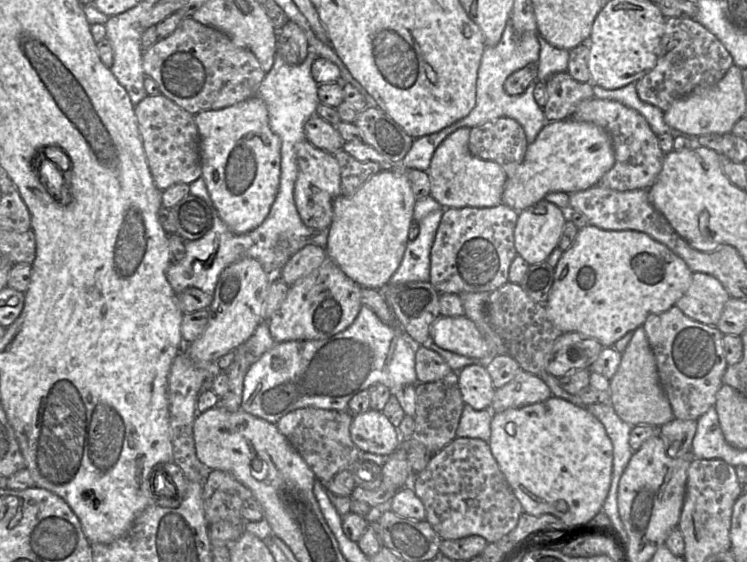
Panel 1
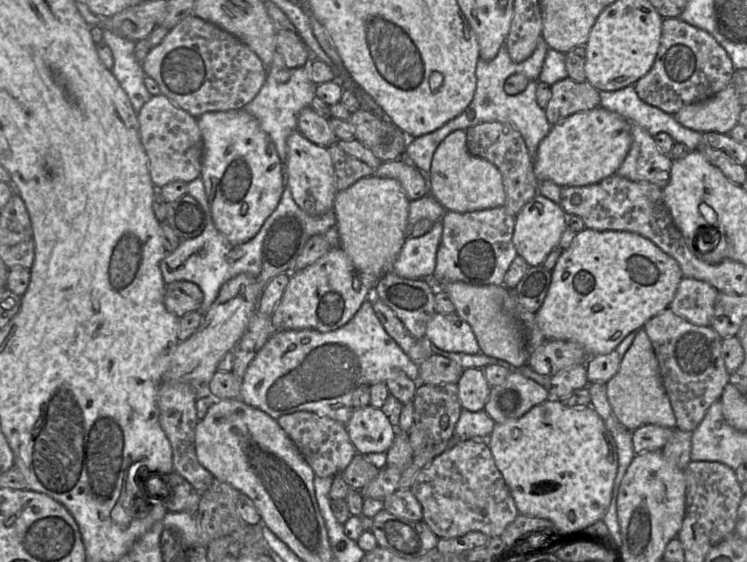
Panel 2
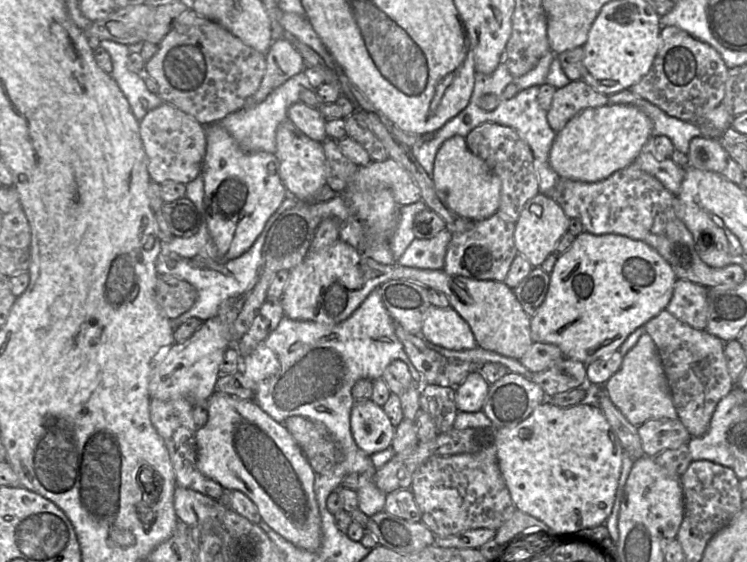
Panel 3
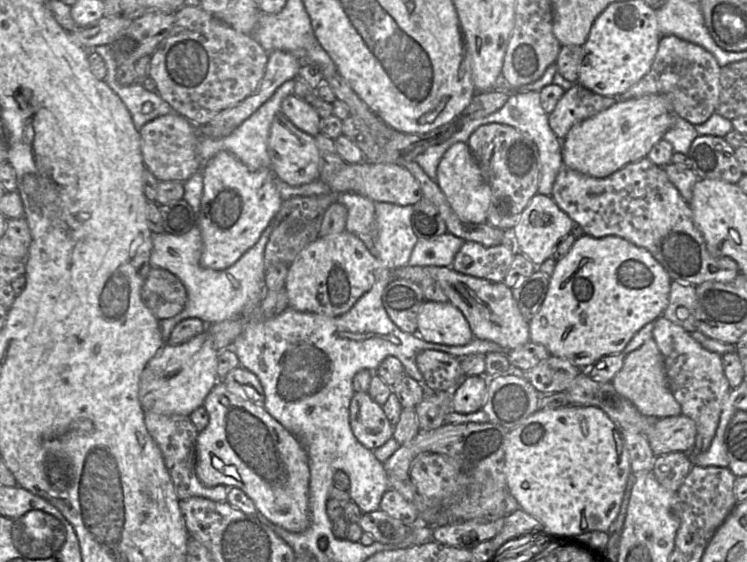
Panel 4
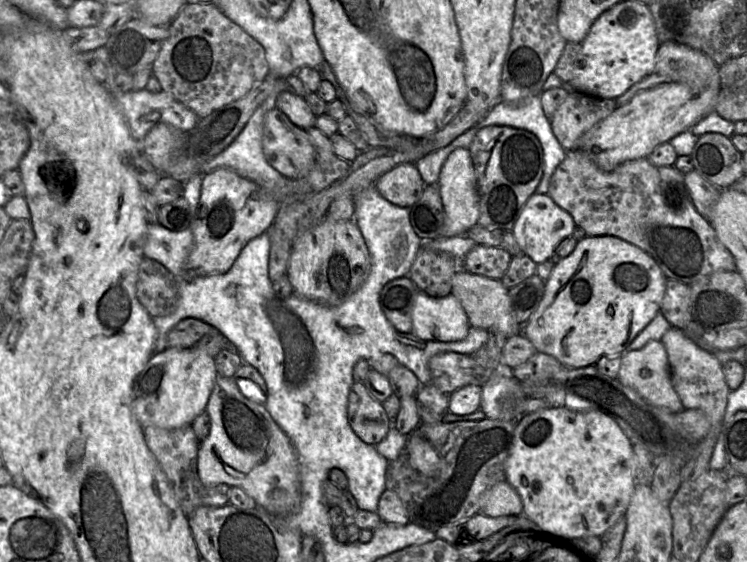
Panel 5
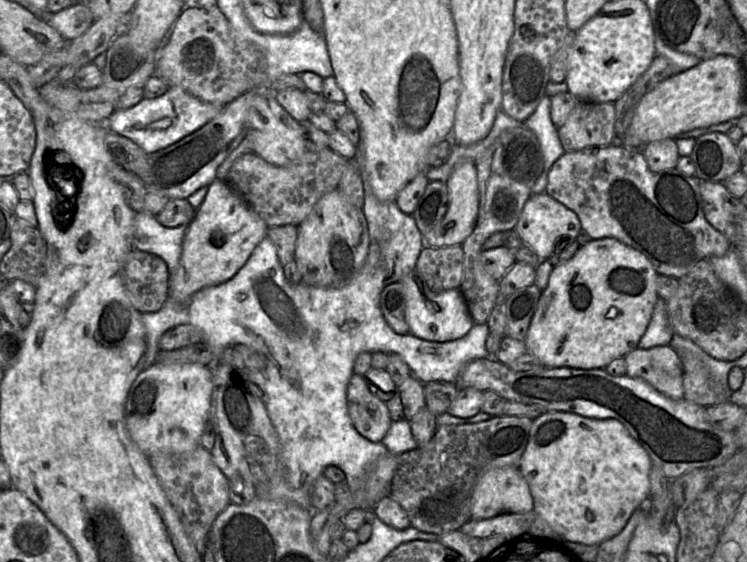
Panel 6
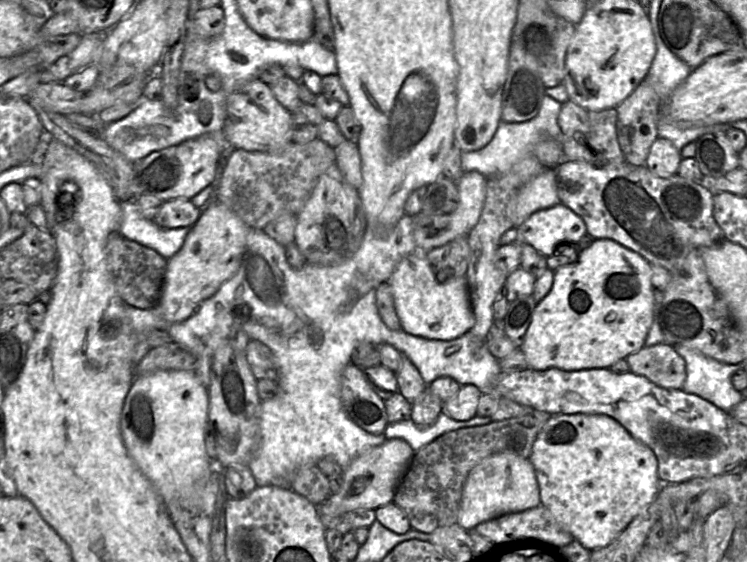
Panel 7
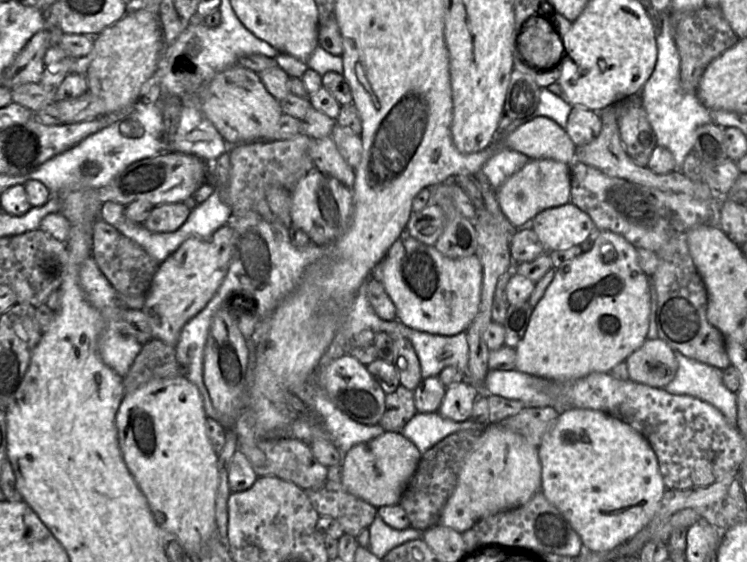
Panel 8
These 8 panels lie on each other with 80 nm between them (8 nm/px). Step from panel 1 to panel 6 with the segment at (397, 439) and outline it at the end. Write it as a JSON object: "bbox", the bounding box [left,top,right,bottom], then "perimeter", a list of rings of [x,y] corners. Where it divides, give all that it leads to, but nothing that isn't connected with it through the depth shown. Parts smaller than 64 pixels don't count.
{"bbox":[347,373,392,442],"perimeter":[[[353,373],[347,387],[347,407],[355,429],[371,442],[381,442],[392,423],[386,404],[368,389],[363,376]]]}

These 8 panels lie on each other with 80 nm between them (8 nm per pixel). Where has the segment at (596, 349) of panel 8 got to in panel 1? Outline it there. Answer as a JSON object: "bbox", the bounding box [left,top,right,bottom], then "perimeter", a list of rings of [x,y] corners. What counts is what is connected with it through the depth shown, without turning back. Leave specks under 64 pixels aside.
{"bbox":[546,225,693,347],"perimeter":[[[593,225],[580,229],[572,246],[563,253],[554,273],[554,284],[546,303],[549,320],[562,333],[578,332],[610,347],[629,331],[642,326],[651,315],[668,311],[686,293],[693,272],[685,261],[664,244],[644,232],[603,230]]]}

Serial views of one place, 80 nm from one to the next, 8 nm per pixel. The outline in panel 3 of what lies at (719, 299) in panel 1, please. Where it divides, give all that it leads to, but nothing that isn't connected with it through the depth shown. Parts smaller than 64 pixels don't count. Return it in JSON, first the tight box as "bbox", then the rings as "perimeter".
{"bbox":[666,279,709,330],"perimeter":[[[677,279],[666,309],[692,328],[705,330],[709,315],[708,288],[689,280]]]}

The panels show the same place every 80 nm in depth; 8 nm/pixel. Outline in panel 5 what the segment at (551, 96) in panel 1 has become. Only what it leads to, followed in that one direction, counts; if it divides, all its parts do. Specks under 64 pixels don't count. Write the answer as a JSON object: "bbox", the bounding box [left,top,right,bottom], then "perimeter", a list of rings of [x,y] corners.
{"bbox":[550,91,616,151],"perimeter":[[[569,91],[550,120],[553,133],[566,151],[576,150],[581,137],[616,108],[615,99]]]}

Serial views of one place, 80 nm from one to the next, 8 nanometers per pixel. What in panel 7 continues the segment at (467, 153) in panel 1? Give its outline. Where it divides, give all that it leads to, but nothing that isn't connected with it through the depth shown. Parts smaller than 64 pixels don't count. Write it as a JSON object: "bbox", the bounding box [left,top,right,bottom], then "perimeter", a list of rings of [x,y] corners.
{"bbox":[413,171,487,252],"perimeter":[[[477,171],[464,172],[458,182],[455,182],[459,193],[457,208],[444,215],[425,215],[418,213],[413,217],[413,234],[418,250],[428,252],[443,246],[450,241],[467,236],[477,224],[486,197],[487,178]]]}

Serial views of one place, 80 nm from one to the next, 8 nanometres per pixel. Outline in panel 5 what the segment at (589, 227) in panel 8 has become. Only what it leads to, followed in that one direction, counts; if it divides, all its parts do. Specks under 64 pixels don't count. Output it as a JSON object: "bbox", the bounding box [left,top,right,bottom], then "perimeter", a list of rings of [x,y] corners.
{"bbox":[513,194,576,264],"perimeter":[[[533,194],[517,220],[513,234],[522,253],[535,263],[541,264],[550,260],[555,253],[556,245],[572,236],[576,228],[573,217],[559,207],[548,194]]]}

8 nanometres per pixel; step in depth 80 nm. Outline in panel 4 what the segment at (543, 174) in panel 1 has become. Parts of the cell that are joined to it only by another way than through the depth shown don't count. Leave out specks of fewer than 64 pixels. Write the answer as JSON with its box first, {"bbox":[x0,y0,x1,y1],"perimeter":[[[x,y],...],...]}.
{"bbox":[561,94,678,178],"perimeter":[[[662,94],[618,100],[608,109],[573,126],[565,139],[561,140],[564,165],[594,178],[606,178],[626,165],[646,158],[652,147],[673,126],[675,116],[678,115],[674,112],[671,101]]]}

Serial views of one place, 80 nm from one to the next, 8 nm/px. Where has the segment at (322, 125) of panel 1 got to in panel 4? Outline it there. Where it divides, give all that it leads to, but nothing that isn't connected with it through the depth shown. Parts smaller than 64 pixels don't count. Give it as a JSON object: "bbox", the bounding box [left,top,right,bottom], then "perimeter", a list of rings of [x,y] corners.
{"bbox":[281,95,321,137],"perimeter":[[[288,95],[281,103],[281,112],[299,129],[315,137],[320,132],[321,117],[314,107],[298,98]]]}

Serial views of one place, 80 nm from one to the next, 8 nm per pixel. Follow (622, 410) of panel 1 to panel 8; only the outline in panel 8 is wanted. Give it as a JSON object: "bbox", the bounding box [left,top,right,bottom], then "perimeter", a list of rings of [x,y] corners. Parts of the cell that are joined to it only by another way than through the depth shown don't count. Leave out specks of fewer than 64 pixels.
{"bbox":[626,338,677,388],"perimeter":[[[660,338],[646,339],[626,361],[629,379],[651,387],[663,388],[677,372],[676,352]]]}

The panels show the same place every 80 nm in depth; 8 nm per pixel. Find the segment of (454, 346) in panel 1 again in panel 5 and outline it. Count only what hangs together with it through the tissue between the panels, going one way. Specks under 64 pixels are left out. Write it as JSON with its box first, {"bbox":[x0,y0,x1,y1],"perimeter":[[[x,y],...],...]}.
{"bbox":[412,291,471,341],"perimeter":[[[419,291],[412,321],[412,333],[423,340],[460,341],[471,329],[464,308],[452,293],[445,298],[433,298]]]}

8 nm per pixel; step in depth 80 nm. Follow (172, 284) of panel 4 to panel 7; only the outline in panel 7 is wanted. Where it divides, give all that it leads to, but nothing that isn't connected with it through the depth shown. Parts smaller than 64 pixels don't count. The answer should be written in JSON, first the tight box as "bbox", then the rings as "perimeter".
{"bbox":[105,231,167,310],"perimeter":[[[119,231],[109,235],[105,256],[116,291],[126,304],[142,310],[155,308],[159,304],[167,268],[165,258],[155,250],[127,239]]]}

